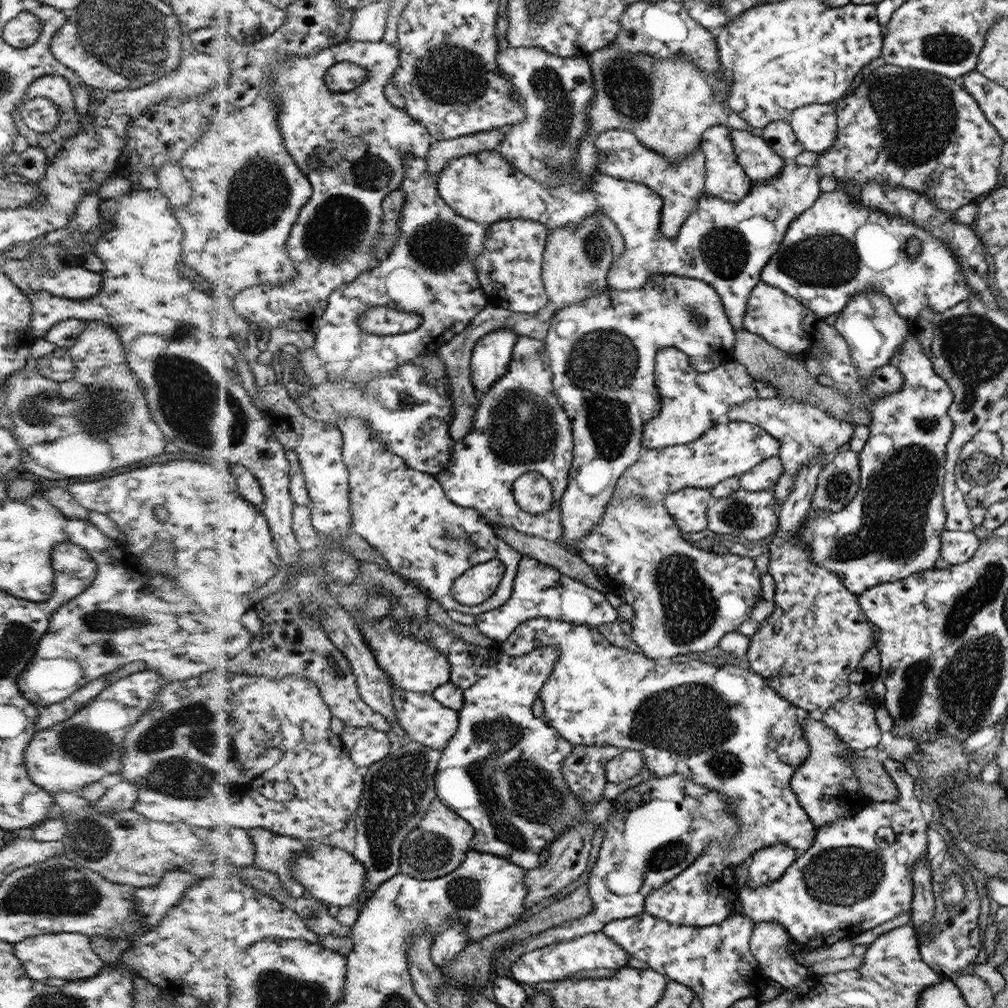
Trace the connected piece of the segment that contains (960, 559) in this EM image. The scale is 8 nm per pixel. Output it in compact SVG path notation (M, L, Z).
M946 528L943 532L943 548L940 549L940 556L951 565L960 564L971 560L980 543L973 530L962 532Z

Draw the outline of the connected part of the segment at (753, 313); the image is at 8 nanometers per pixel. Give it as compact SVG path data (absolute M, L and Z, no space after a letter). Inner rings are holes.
M761 280L752 289L750 301L747 306L747 314L744 315L743 329L766 340L772 346L787 352L792 357L801 357L805 350L811 346L810 340L804 338L803 322L808 316L808 308L792 298L779 287L770 286Z

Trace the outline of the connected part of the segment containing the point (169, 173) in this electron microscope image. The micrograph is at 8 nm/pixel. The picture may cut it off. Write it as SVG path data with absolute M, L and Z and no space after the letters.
M179 163L165 164L157 170L158 188L166 195L174 210L185 207L192 196L190 181L183 175Z

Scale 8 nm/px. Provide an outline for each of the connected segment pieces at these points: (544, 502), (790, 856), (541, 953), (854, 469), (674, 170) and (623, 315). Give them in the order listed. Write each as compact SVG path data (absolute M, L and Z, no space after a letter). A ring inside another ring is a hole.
M534 471L523 474L514 482L514 497L530 514L546 514L555 502L551 482Z
M773 845L756 852L748 861L746 887L756 888L778 881L788 868L798 860L796 849L785 845Z
M592 932L574 940L557 942L532 952L525 952L511 966L511 978L514 978L519 984L529 987L536 983L568 979L571 974L576 974L580 970L590 971L594 970L594 968L613 968L617 971L628 966L627 962L630 957L631 955L622 946L618 946L603 932Z
M847 447L824 464L811 500L811 510L840 512L859 492L862 481L859 453Z
M611 128L599 134L596 142L599 164L597 170L602 174L638 182L651 187L662 197L660 211L660 233L672 238L680 234L683 222L696 210L699 200L706 192L706 154L696 149L680 162L669 161L663 154L652 150L638 136L629 130Z
M655 274L649 278L649 281L641 288L636 290L621 291L615 288L607 288L605 291L596 294L594 298L584 299L584 302L572 304L572 306L564 306L562 310L556 312L556 316L552 317L551 329L548 336L544 339L548 358L550 359L550 370L554 375L554 389L558 396L559 402L563 405L563 409L567 411L568 418L571 418L572 430L574 431L574 460L572 461L572 468L570 480L568 481L566 492L559 500L559 508L561 508L561 522L563 525L563 537L560 538L560 544L571 544L571 546L579 548L577 542L583 537L587 536L589 532L601 522L601 518L605 516L607 506L611 504L615 492L615 486L618 484L620 477L626 472L630 465L640 460L643 452L643 424L644 421L649 421L660 412L660 395L655 383L655 357L659 350L663 348L678 348L684 354L687 354L690 365L694 370L703 373L711 372L718 368L718 366L734 363L734 345L735 345L735 328L732 327L731 320L727 316L724 309L723 300L720 295L716 293L716 289L712 288L707 282L694 277L681 277L675 274ZM692 315L698 315L706 318L702 324L698 324L696 320L692 320Z

